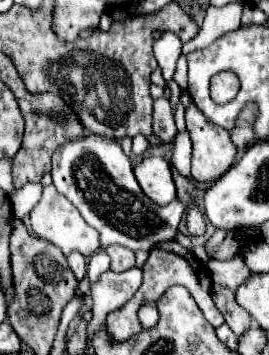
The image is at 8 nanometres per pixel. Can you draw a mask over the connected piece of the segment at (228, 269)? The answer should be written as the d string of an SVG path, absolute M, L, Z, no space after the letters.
M241 246L241 252L235 254L231 260L209 262L207 270L215 284L227 286L231 290L237 290L251 276L251 270L247 268L245 258L243 258L243 246Z

